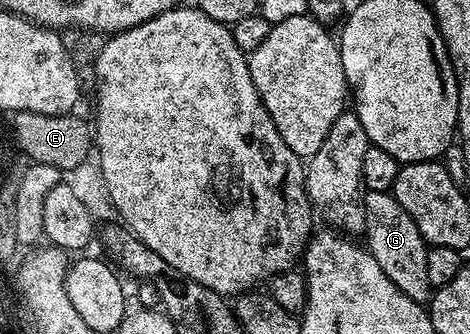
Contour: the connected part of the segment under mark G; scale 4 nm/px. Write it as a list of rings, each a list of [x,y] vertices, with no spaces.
[[[367,192],[364,196],[366,227],[364,241],[382,271],[410,299],[420,304],[431,300],[432,286],[426,274],[428,244],[417,224],[406,213],[391,192]]]

